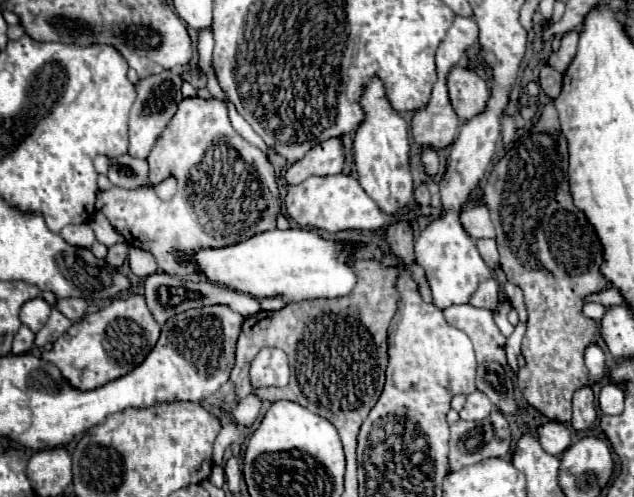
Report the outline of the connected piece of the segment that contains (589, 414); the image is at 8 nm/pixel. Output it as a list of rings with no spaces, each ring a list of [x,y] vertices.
[[[589,386],[581,388],[573,394],[573,420],[571,420],[571,424],[575,430],[587,430],[595,422],[597,412],[595,412],[593,400],[595,400],[595,396]]]

